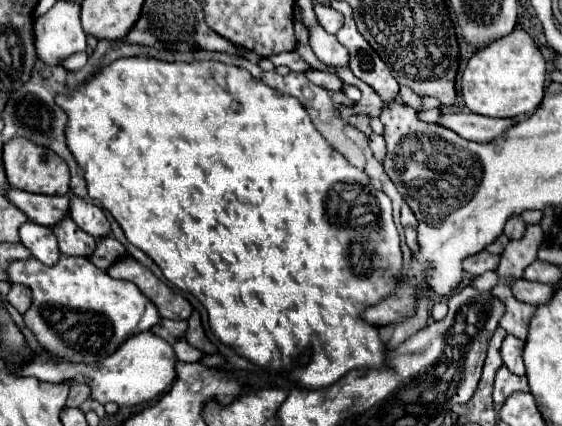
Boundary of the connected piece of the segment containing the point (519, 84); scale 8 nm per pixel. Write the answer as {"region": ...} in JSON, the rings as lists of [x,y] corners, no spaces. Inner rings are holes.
{"region":[[[515,28],[511,34],[491,42],[471,56],[461,74],[461,96],[465,106],[475,114],[517,118],[533,112],[543,100],[545,74],[545,58],[539,46],[523,28]]]}

